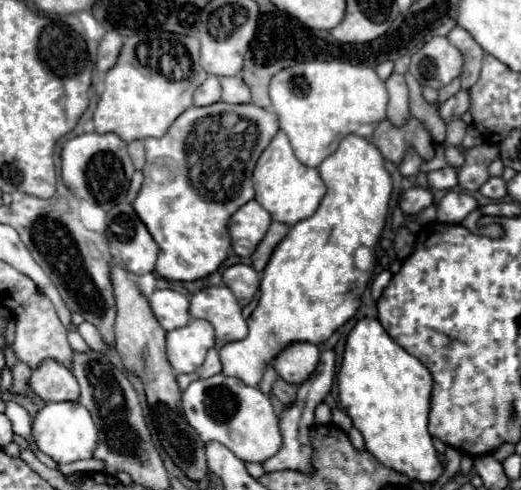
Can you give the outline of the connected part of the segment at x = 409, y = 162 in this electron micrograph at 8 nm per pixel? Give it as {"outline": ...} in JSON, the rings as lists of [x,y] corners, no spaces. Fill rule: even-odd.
{"outline":[[[409,151],[409,153],[405,155],[405,159],[403,159],[403,163],[399,165],[399,171],[401,171],[403,177],[411,177],[411,175],[415,175],[415,173],[419,171],[419,165],[421,165],[421,163],[423,163],[421,157],[415,155],[413,151]]]}

